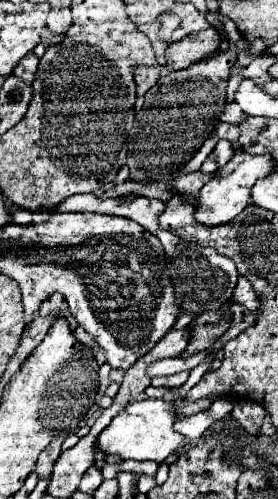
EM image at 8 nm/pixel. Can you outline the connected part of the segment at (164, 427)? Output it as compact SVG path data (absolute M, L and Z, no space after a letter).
M145 399L145 401L131 401L113 421L105 427L105 433L97 437L97 449L107 455L117 455L121 461L135 459L135 461L165 461L169 453L181 449L185 439L173 431L173 423L177 421L173 411L167 411L163 399Z

